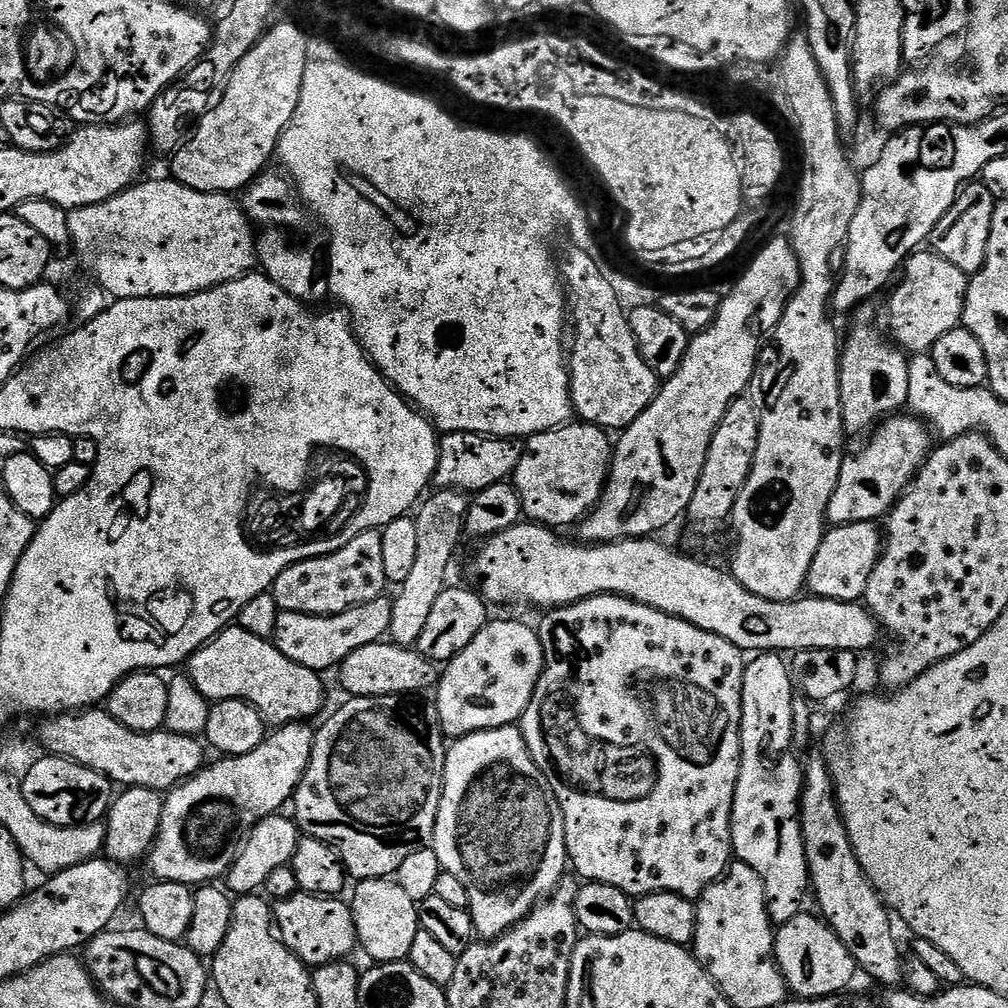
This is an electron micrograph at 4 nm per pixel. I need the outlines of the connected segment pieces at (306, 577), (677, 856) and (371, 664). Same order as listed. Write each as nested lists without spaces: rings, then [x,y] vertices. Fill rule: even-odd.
[[[373,530],[358,534],[358,538],[346,542],[337,552],[292,564],[278,574],[270,591],[281,612],[337,616],[385,595],[387,584],[386,570],[382,567],[382,538],[379,531]]]
[[[591,596],[590,598],[579,600],[573,604],[561,604],[558,608],[545,611],[543,615],[544,621],[538,624],[538,631],[540,641],[544,647],[544,669],[538,678],[538,684],[534,690],[534,694],[530,698],[530,702],[526,706],[524,715],[521,716],[518,721],[518,727],[520,733],[524,735],[524,741],[530,750],[530,754],[534,758],[534,762],[539,766],[541,774],[548,780],[548,785],[551,786],[554,790],[554,794],[560,800],[560,809],[562,810],[562,818],[564,819],[564,833],[566,834],[566,850],[568,851],[571,871],[576,871],[577,874],[581,876],[579,878],[581,881],[591,882],[593,884],[609,884],[610,886],[617,887],[618,890],[624,892],[625,895],[631,898],[639,898],[646,894],[654,894],[655,892],[677,892],[679,896],[685,896],[687,900],[695,901],[714,881],[721,879],[721,877],[727,873],[734,859],[734,853],[732,851],[732,807],[734,806],[734,790],[738,782],[738,774],[740,773],[740,715],[742,714],[742,678],[744,677],[745,657],[742,655],[739,648],[736,648],[730,642],[726,642],[726,638],[722,638],[718,634],[710,634],[706,630],[702,630],[682,618],[671,616],[657,608],[651,608],[645,604],[627,600],[625,596]],[[572,682],[578,682],[580,714],[584,714],[584,716],[582,716],[582,722],[584,722],[584,726],[586,726],[586,732],[584,732],[584,734],[586,734],[586,744],[584,744],[584,746],[586,746],[586,750],[588,750],[588,756],[584,758],[584,762],[594,762],[594,764],[596,764],[596,762],[606,762],[606,750],[612,750],[612,796],[608,796],[608,794],[574,794],[574,792],[580,790],[582,784],[590,782],[588,774],[586,774],[586,776],[560,776],[560,778],[558,778],[558,776],[550,770],[552,766],[558,766],[558,764],[552,762],[550,758],[542,758],[538,746],[534,748],[534,744],[536,744],[536,742],[534,742],[534,736],[538,738],[538,716],[540,716],[540,714],[538,714],[538,712],[540,712],[538,708],[540,708],[540,696],[542,696],[542,694],[546,696],[546,694],[550,694],[550,692],[556,692],[558,688],[562,688],[562,686],[566,686],[566,684],[568,684],[568,688],[570,688]]]
[[[381,642],[362,646],[362,650],[354,650],[338,665],[340,672],[340,684],[348,691],[349,697],[358,696],[404,696],[405,694],[420,694],[423,688],[431,689],[438,680],[438,668],[433,661],[426,659],[422,653],[417,652],[415,647],[399,648],[397,644],[391,642]]]

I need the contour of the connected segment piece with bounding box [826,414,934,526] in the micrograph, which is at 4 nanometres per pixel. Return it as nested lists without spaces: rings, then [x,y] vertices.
[[[897,414],[883,421],[867,440],[868,445],[853,460],[852,457],[845,459],[838,486],[830,498],[826,517],[829,525],[853,524],[863,520],[876,522],[879,516],[880,519],[887,517],[934,447],[933,433],[926,427],[925,421],[912,414]]]

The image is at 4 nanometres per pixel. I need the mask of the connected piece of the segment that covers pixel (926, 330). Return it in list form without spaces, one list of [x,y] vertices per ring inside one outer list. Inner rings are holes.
[[[917,250],[903,265],[899,280],[891,289],[892,297],[888,300],[888,324],[892,327],[891,339],[905,353],[931,353],[938,338],[954,330],[963,321],[964,299],[968,293],[969,277],[962,270],[958,270],[958,266],[946,262],[946,258],[942,258],[937,252]]]

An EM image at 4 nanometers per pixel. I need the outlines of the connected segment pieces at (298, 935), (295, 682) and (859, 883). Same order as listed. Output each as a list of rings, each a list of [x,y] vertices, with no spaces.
[[[297,894],[277,900],[274,904],[276,932],[284,945],[309,966],[335,964],[343,961],[352,951],[357,951],[356,927],[352,921],[352,910],[343,899],[326,896]]]
[[[229,626],[203,644],[186,661],[186,674],[209,702],[245,700],[260,711],[265,725],[283,726],[311,721],[324,704],[321,673],[290,662],[271,639],[263,640],[239,626]]]
[[[827,759],[807,761],[804,773],[804,790],[800,793],[800,829],[804,835],[804,849],[808,859],[810,888],[816,892],[819,915],[842,938],[850,950],[857,969],[880,984],[896,986],[904,979],[905,957],[900,956],[896,941],[897,929],[890,926],[890,909],[878,895],[870,878],[862,870],[856,857],[850,834],[844,825],[836,801],[836,783],[828,769]]]

